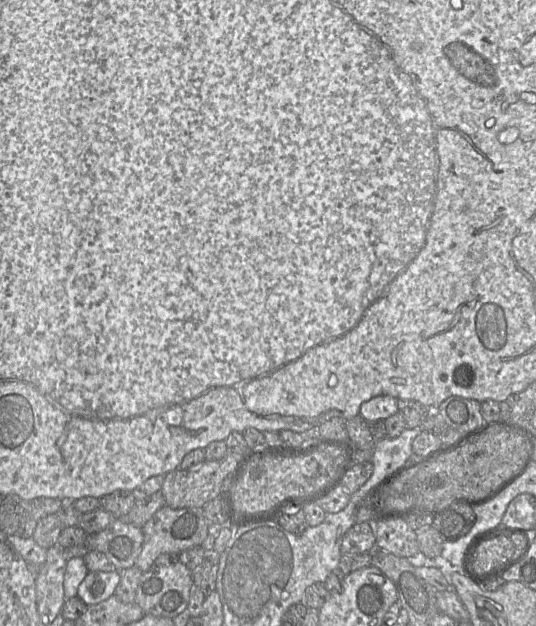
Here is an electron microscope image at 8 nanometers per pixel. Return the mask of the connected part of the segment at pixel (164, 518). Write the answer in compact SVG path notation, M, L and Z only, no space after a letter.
M164 505L142 527L144 542L134 566L142 572L148 571L158 556L164 553L179 554L195 546L201 546L209 534L209 525L203 508L185 507L174 509Z

